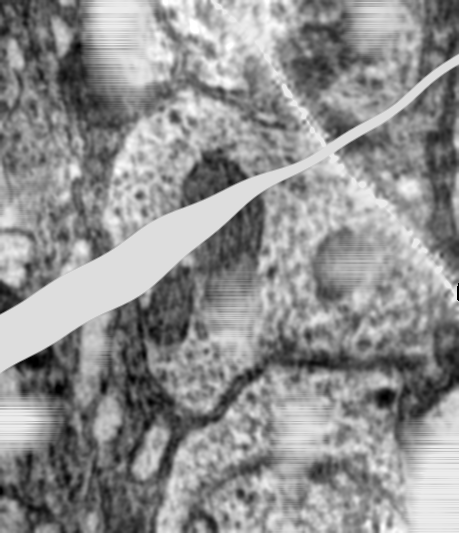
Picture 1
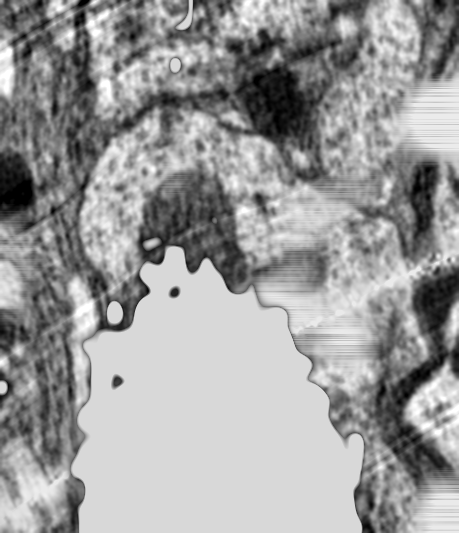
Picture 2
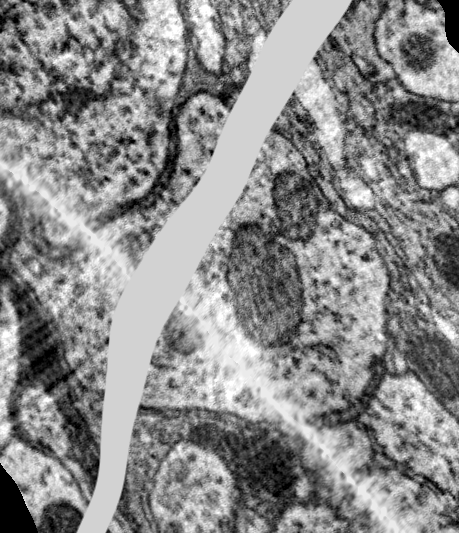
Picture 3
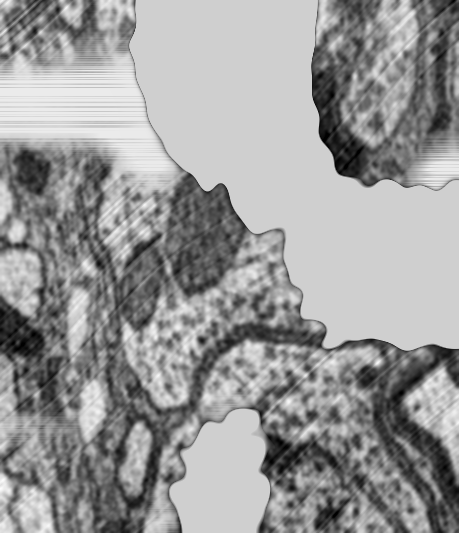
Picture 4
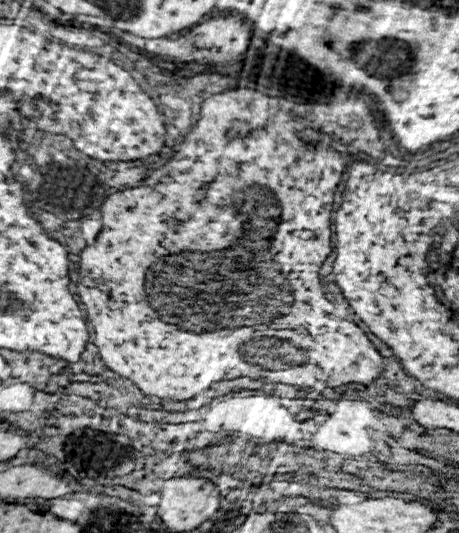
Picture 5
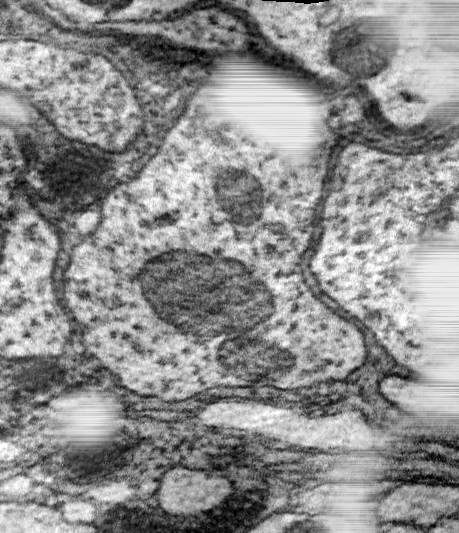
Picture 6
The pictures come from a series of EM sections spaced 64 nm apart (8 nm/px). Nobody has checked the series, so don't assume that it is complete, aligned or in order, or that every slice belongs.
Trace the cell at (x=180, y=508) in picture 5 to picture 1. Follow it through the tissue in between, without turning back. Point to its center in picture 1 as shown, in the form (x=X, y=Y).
(x=10, y=252)

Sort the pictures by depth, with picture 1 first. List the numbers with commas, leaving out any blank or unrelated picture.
1, 4, 3, 6, 2, 5

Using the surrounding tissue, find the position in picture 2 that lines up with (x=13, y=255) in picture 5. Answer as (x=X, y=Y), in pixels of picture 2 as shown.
(x=177, y=49)

